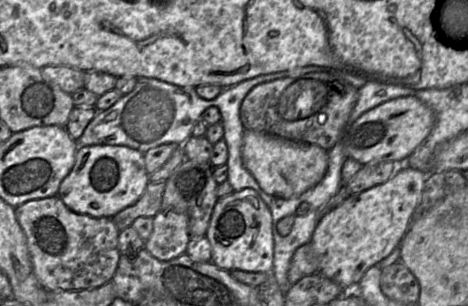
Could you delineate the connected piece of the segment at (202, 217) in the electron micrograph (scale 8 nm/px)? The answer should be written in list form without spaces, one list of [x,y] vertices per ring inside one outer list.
[[[185,159],[166,181],[161,212],[184,212],[189,217],[190,237],[206,236],[213,209],[218,201],[217,186],[210,162]]]

